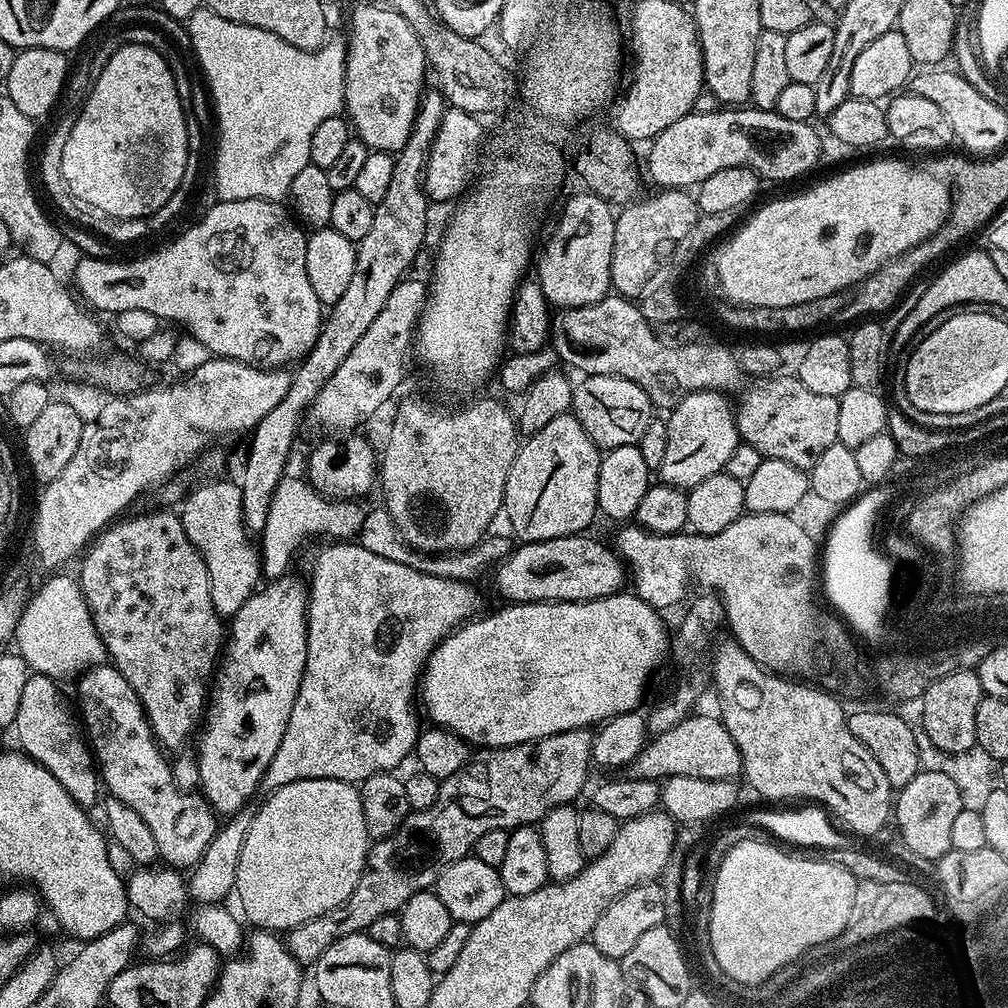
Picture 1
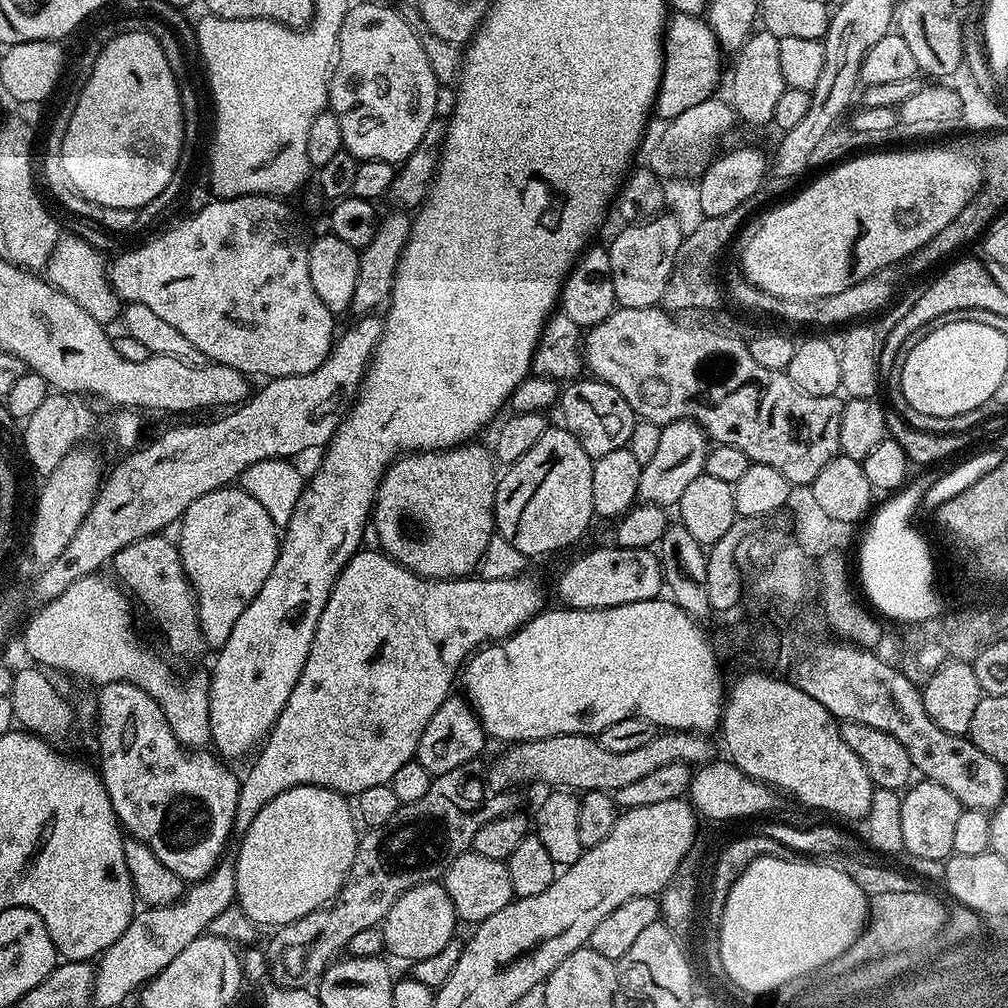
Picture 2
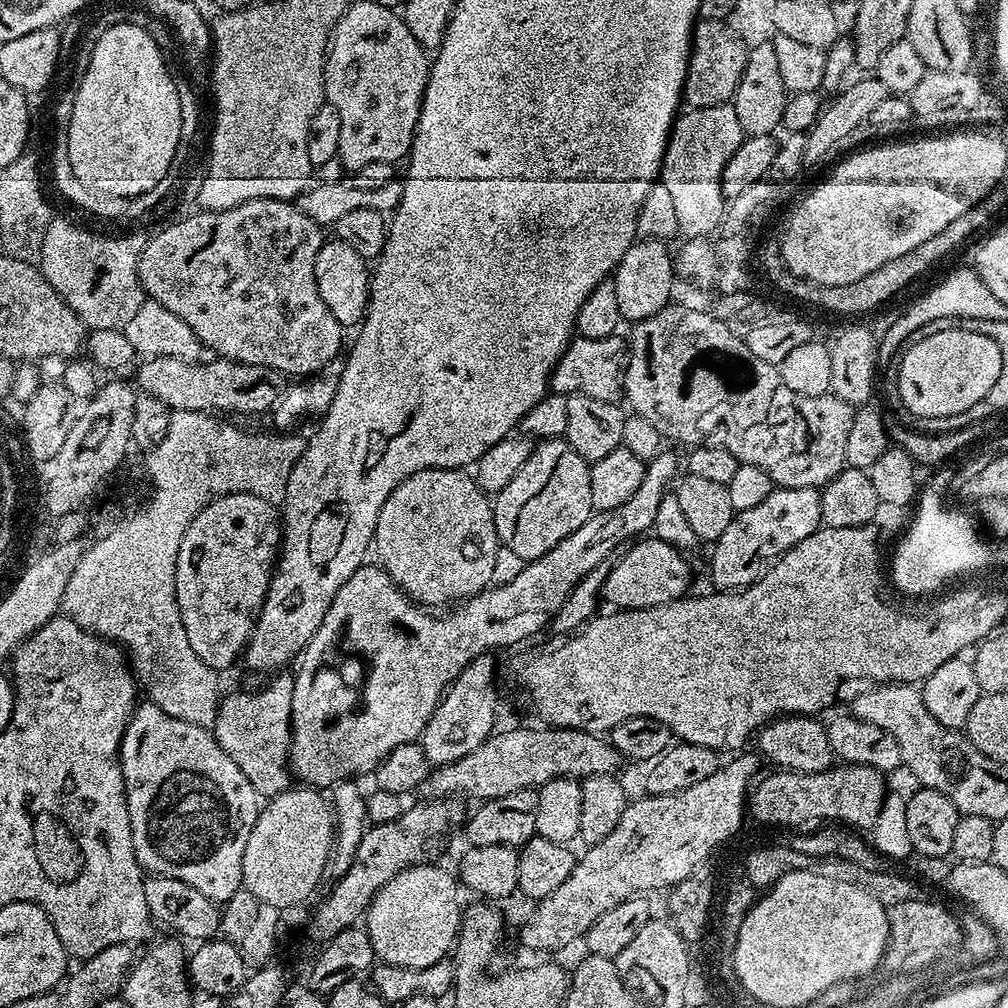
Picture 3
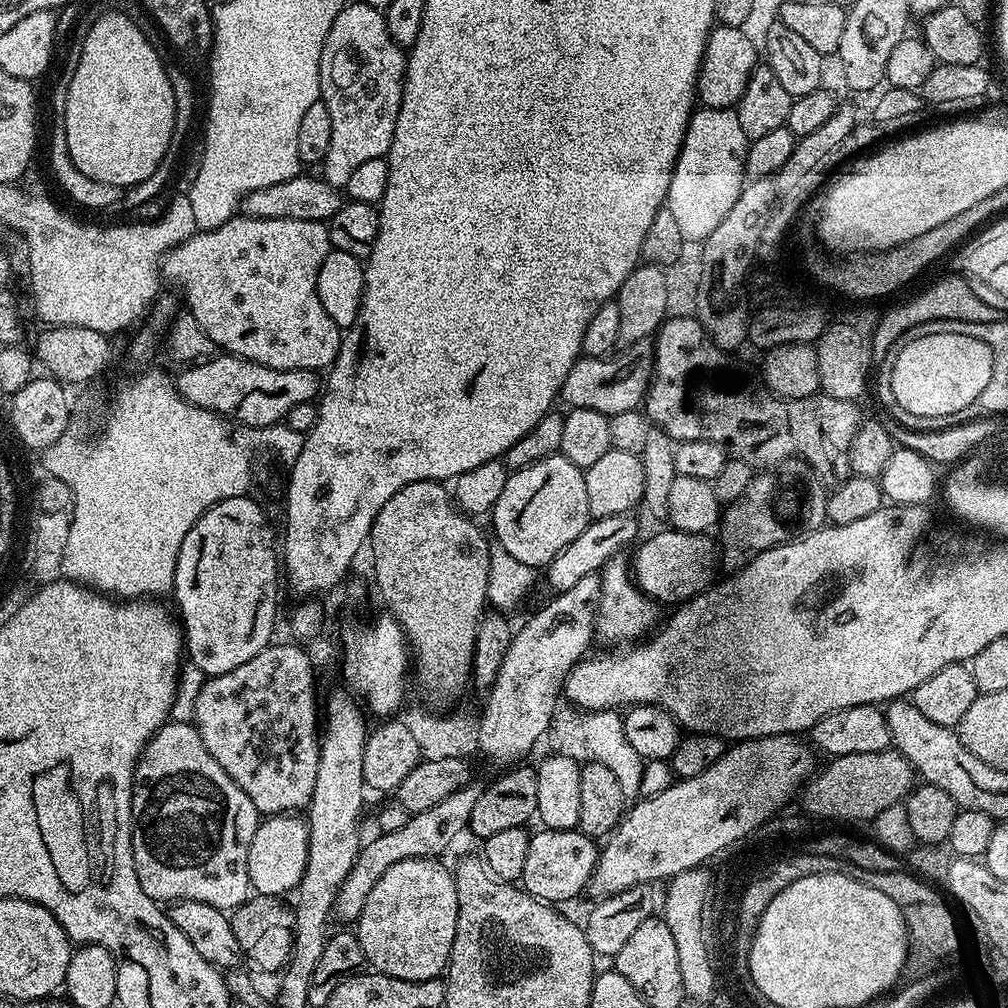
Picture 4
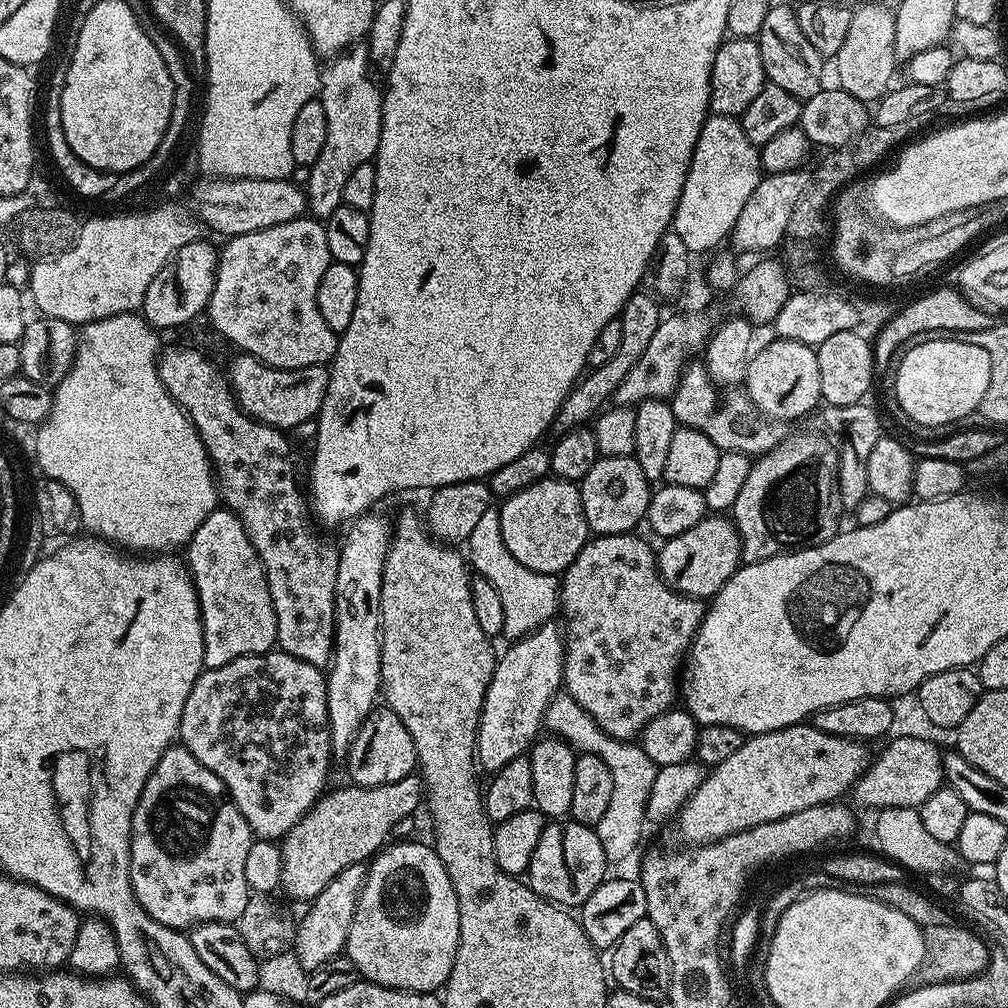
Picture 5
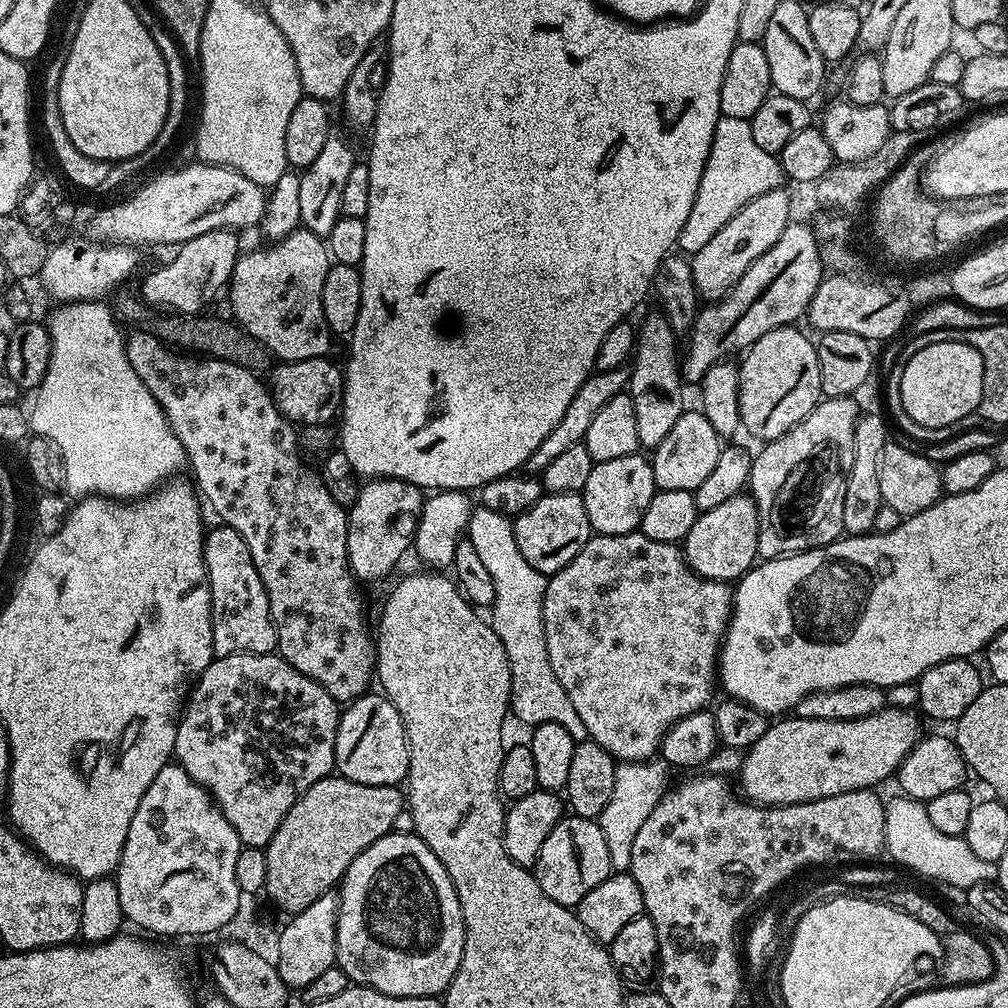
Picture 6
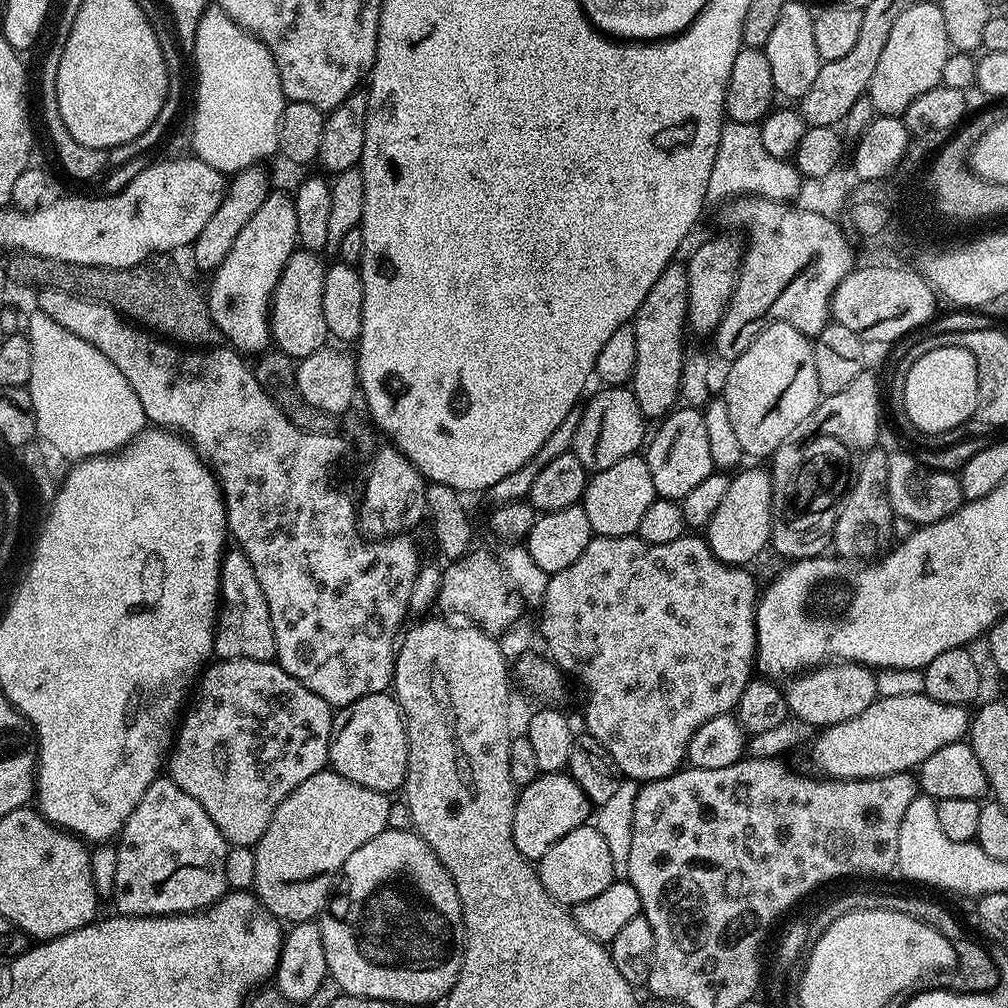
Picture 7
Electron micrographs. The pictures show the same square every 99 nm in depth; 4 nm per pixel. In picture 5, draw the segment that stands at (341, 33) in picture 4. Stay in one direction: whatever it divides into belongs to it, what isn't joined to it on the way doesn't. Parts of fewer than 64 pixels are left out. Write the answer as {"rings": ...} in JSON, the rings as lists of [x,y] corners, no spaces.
{"rings":[[[360,42],[345,48],[339,56],[331,57],[323,65],[320,73],[318,98],[322,102],[322,110],[326,110],[326,142],[322,145],[322,154],[318,154],[318,162],[314,162],[307,169],[307,211],[313,217],[327,218],[330,214],[334,214],[334,210],[341,207],[346,182],[349,180],[350,174],[354,174],[354,170],[358,170],[358,166],[369,163],[376,155],[382,134],[384,93],[381,85],[376,85],[372,71],[374,68],[369,61],[367,47]]]}

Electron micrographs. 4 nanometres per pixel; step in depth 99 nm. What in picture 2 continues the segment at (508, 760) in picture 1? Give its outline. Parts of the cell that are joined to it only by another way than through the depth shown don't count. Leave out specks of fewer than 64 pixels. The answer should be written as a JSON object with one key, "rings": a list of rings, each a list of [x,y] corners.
{"rings":[[[467,767],[455,768],[446,774],[433,779],[430,790],[418,798],[418,802],[400,805],[400,809],[380,828],[369,828],[357,839],[354,862],[344,879],[344,885],[338,894],[318,910],[306,914],[289,924],[279,925],[276,932],[266,945],[268,973],[271,983],[278,984],[281,988],[308,988],[319,981],[322,973],[328,969],[329,964],[337,959],[347,949],[350,938],[355,938],[361,930],[383,925],[386,914],[394,902],[406,890],[419,884],[436,882],[448,871],[448,867],[464,852],[471,849],[474,834],[486,822],[503,816],[504,813],[513,811],[511,795],[508,792],[492,792],[486,787],[485,781],[480,780],[474,773],[468,772]]]}

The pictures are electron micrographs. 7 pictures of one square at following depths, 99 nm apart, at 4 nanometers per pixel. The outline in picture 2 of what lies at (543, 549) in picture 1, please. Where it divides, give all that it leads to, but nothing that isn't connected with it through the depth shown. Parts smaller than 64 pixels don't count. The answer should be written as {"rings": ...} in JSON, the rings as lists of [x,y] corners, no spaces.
{"rings":[[[651,547],[647,548],[592,548],[581,556],[576,556],[560,572],[556,580],[556,592],[560,595],[559,603],[570,608],[613,608],[626,606],[639,600],[654,600],[664,588],[664,571],[660,569],[659,555]]]}

